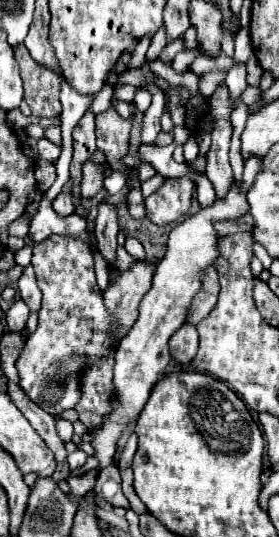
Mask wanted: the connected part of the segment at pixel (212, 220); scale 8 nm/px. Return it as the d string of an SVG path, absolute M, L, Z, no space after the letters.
M249 156L243 164L243 182L231 184L227 196L221 200L217 198L211 206L201 208L197 214L187 216L181 224L177 224L167 242L165 258L159 262L153 286L143 296L139 304L139 316L133 328L121 338L117 352L115 352L115 396L109 400L111 412L103 416L101 426L91 428L87 434L91 436L91 446L95 450L95 458L99 460L99 468L107 468L115 462L119 452L119 438L125 434L131 422L135 422L149 398L149 392L153 384L163 376L171 354L169 354L169 338L175 334L175 330L185 324L187 310L193 302L193 296L201 292L205 270L219 258L219 240L221 236L215 230L217 222L225 220L239 220L243 214L249 212L247 202L247 190L253 186L253 180L263 170L263 158Z

